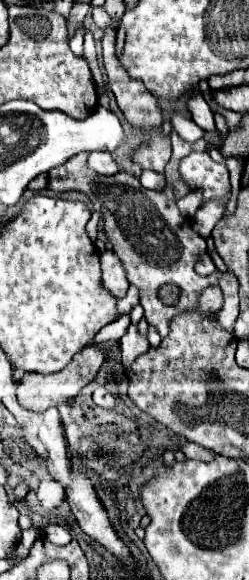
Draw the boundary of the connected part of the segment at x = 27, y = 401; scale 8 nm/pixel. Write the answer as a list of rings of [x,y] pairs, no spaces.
[[[90,346],[90,348],[84,348],[82,352],[78,352],[72,358],[72,362],[66,368],[62,368],[60,372],[46,374],[46,376],[44,374],[36,374],[36,372],[32,372],[32,374],[26,372],[22,376],[22,380],[20,380],[20,384],[18,384],[18,390],[16,390],[16,396],[18,396],[20,406],[26,408],[26,410],[32,410],[32,412],[44,412],[44,410],[48,410],[52,406],[58,406],[60,402],[66,402],[70,398],[76,398],[78,392],[88,382],[94,380],[94,376],[98,374],[98,370],[100,370],[100,366],[104,362],[104,356],[106,356],[104,350],[100,350],[98,346]]]

